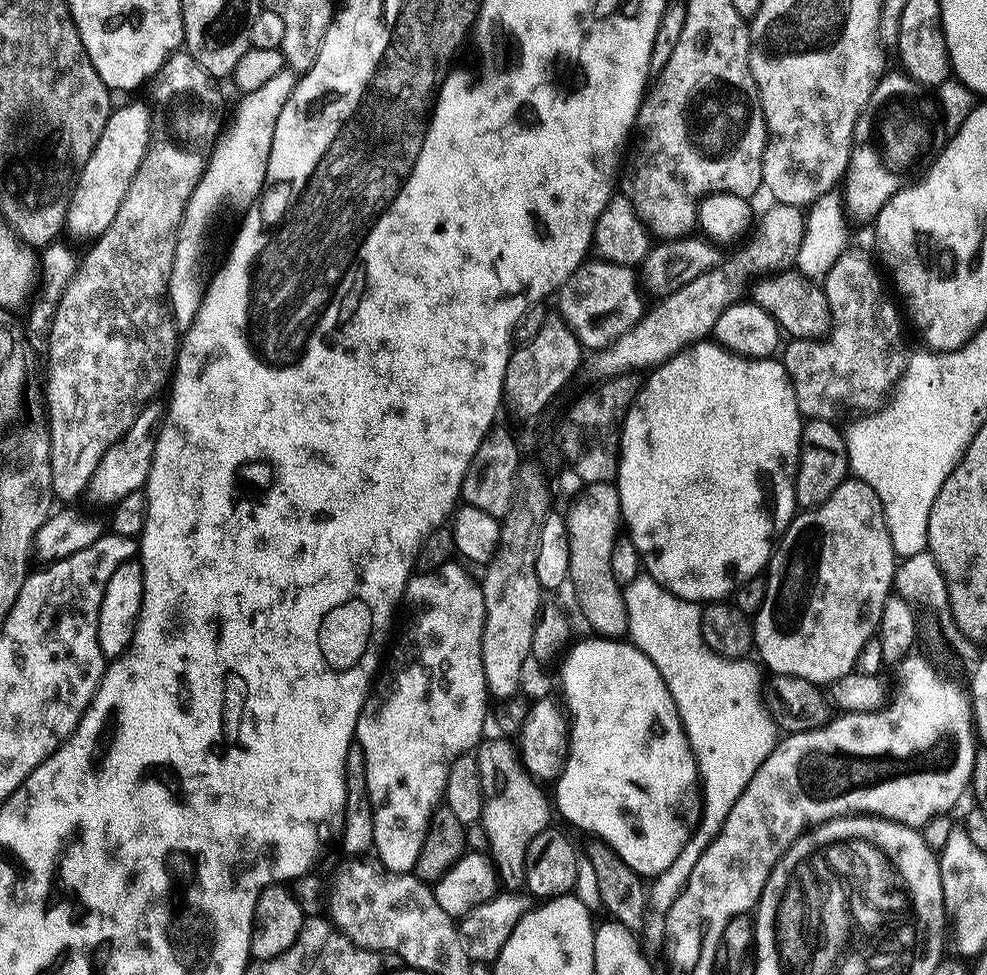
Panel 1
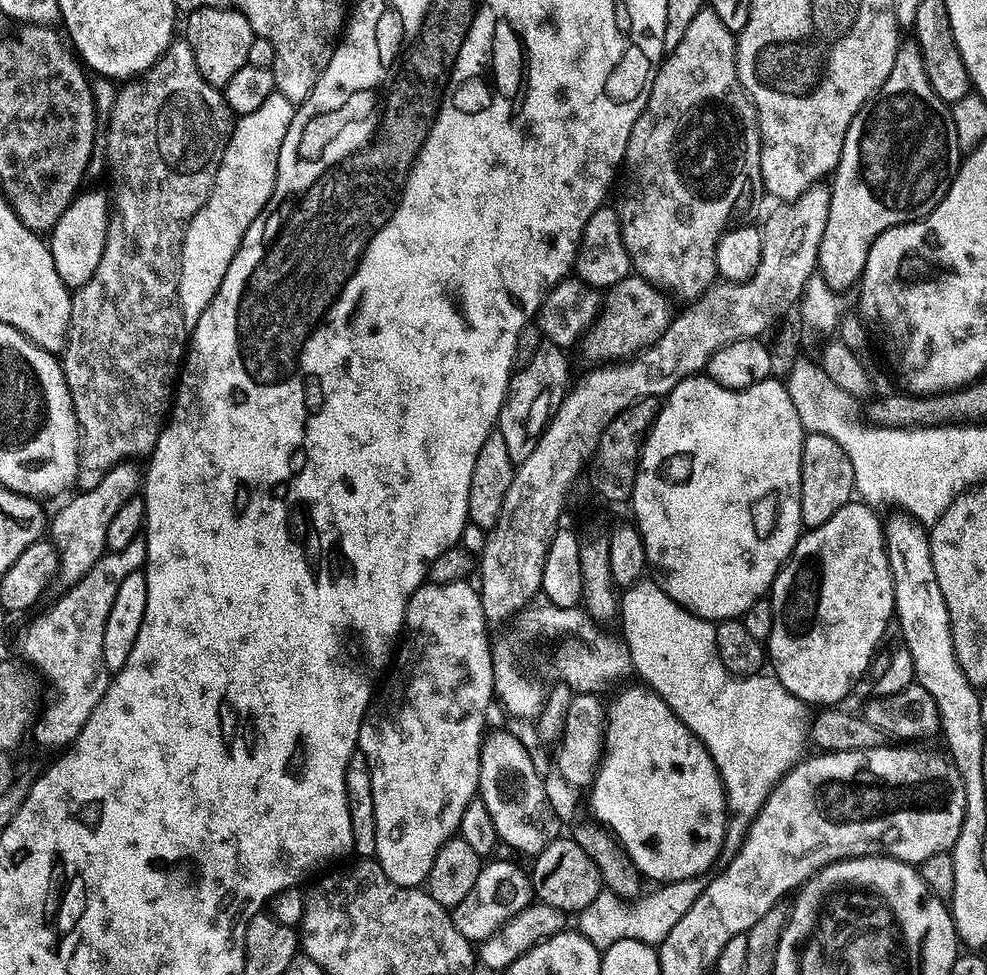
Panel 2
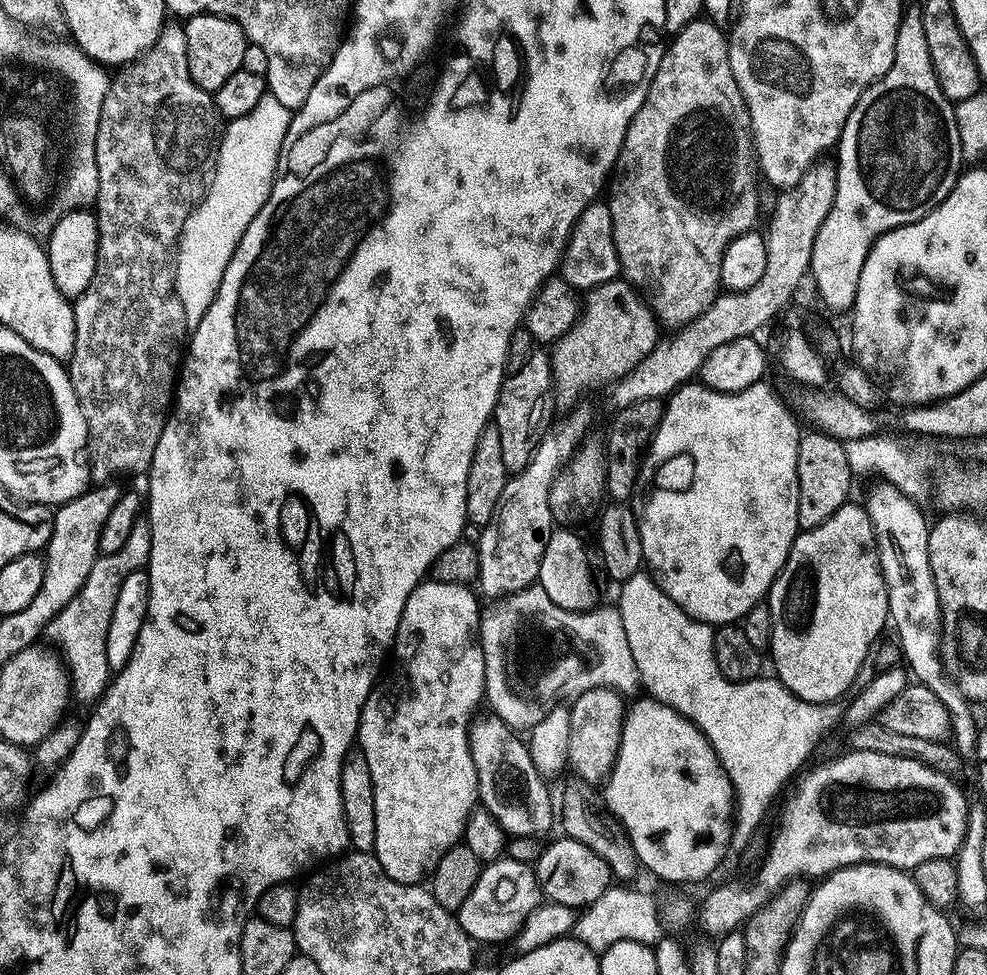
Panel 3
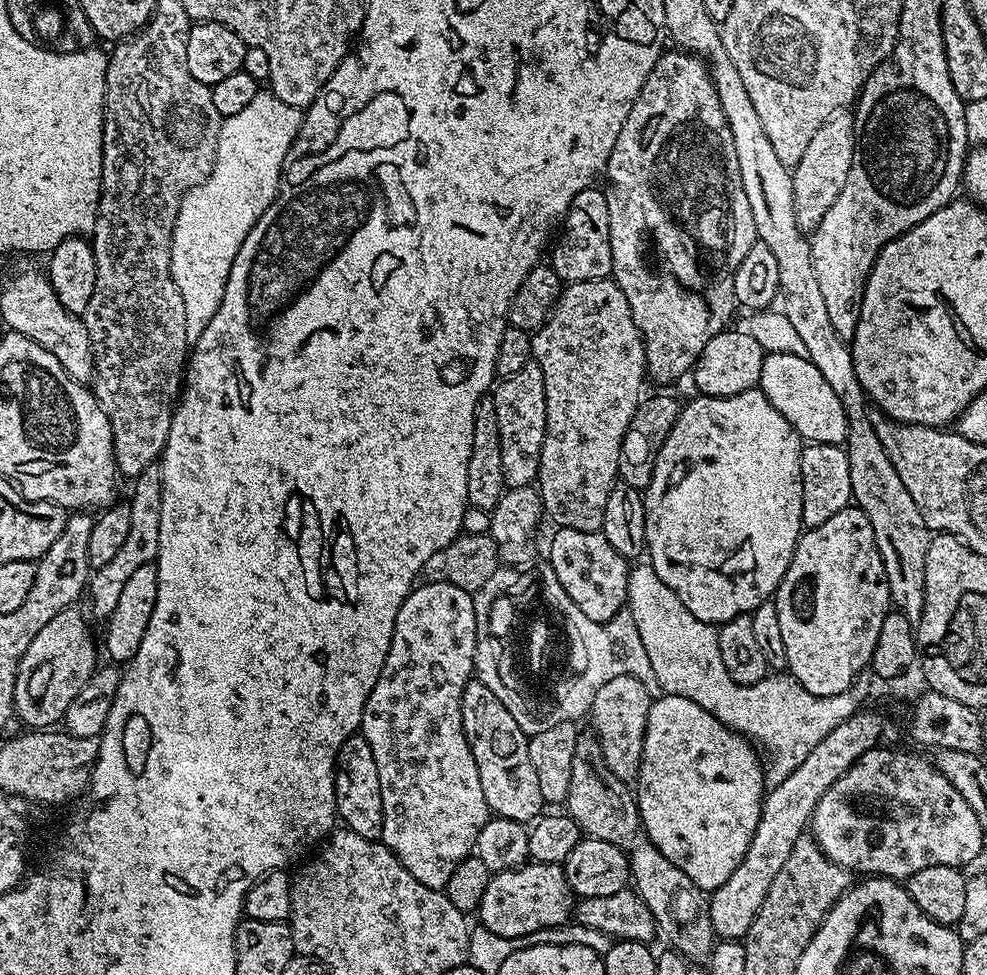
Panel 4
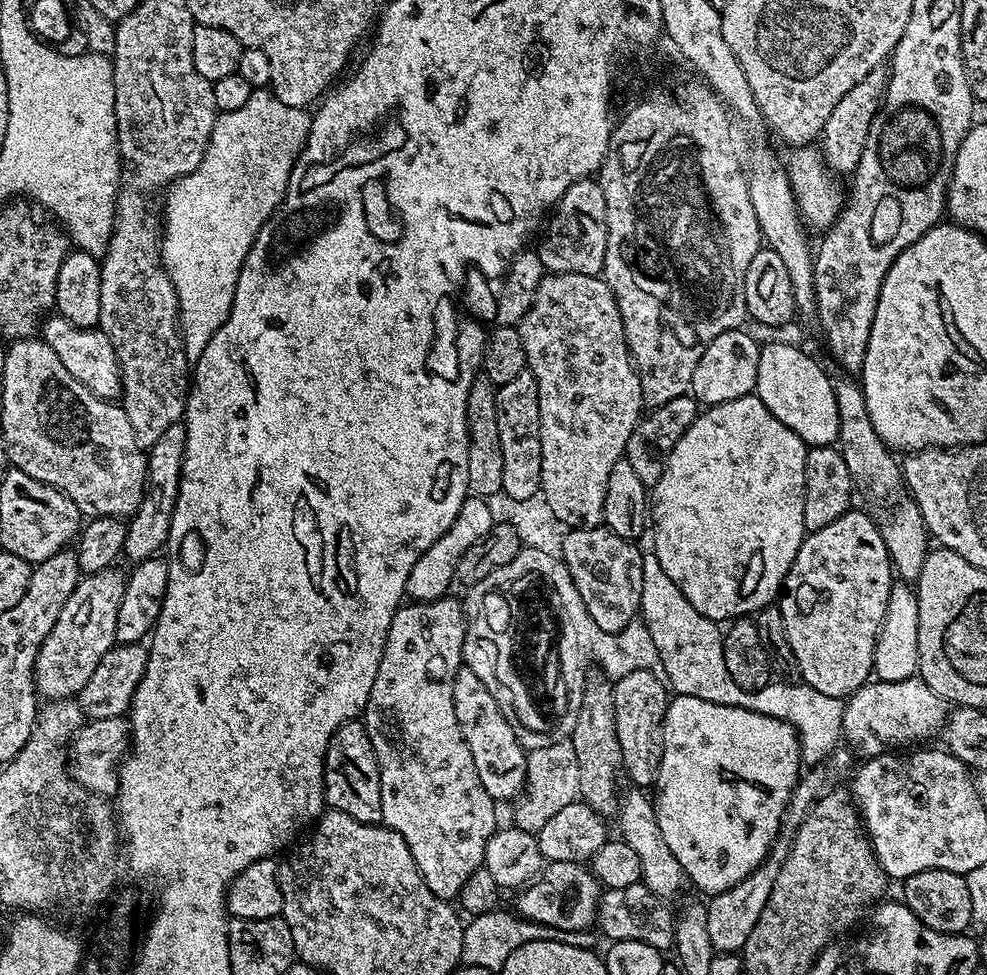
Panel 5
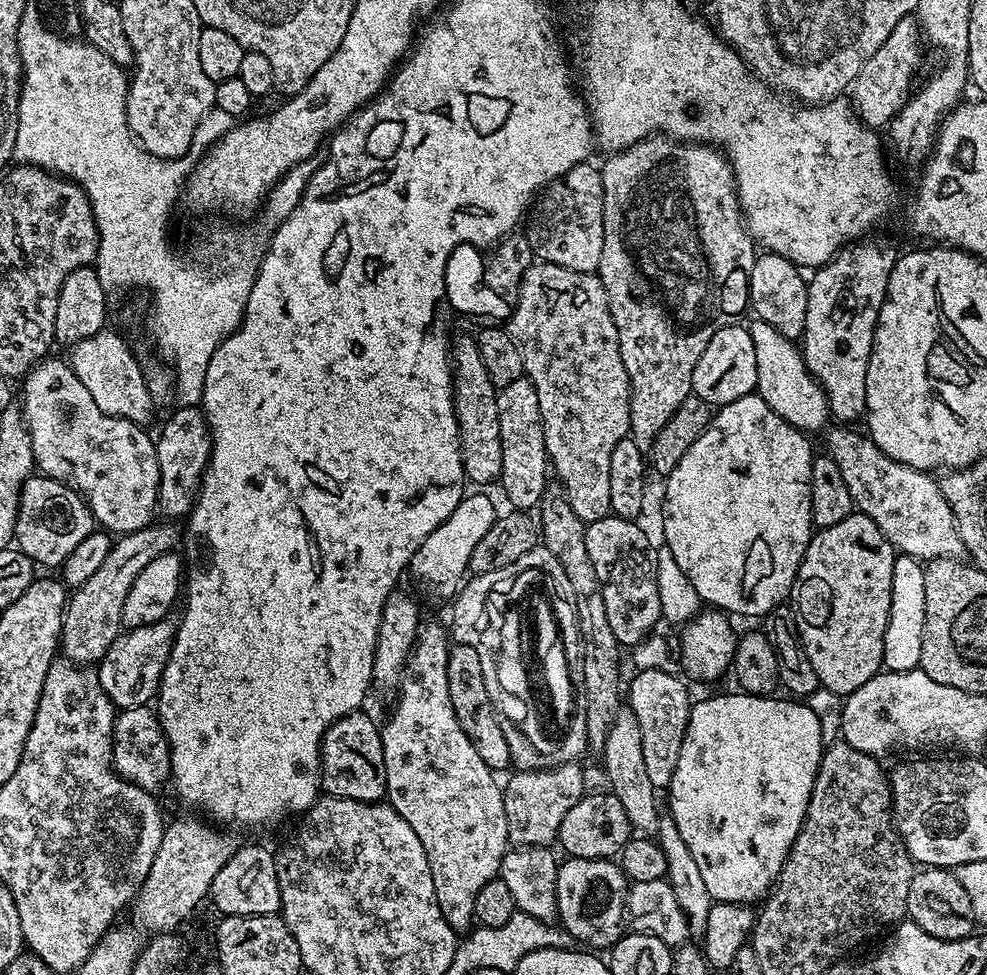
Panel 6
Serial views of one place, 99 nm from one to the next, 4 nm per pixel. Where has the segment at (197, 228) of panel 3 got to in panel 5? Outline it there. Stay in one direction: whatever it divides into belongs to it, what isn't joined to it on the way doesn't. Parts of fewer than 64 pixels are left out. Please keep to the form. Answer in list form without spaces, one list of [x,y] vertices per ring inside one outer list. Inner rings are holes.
[[[257,88],[240,109],[217,115],[200,167],[167,189],[163,197],[160,259],[180,303],[179,325],[189,361],[200,357],[202,350],[206,350],[206,342],[210,342],[222,322],[228,320],[246,254],[250,254],[254,238],[284,200],[292,168],[308,141],[309,123],[310,116],[305,109],[286,106],[286,102],[278,102],[268,88]]]

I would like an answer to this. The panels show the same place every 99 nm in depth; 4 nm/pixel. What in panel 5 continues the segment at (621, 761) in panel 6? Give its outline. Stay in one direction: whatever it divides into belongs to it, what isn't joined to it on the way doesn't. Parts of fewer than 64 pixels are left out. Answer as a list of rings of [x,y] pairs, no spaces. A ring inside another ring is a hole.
[[[628,786],[625,792],[623,789],[619,802],[619,835],[628,843],[630,850],[634,850],[634,854],[638,854],[641,881],[656,895],[657,899],[663,902],[670,901],[671,896],[676,896],[683,890],[684,884],[686,885],[686,877],[678,858],[674,858],[670,846],[666,846],[666,838],[662,838],[653,797],[643,788]]]

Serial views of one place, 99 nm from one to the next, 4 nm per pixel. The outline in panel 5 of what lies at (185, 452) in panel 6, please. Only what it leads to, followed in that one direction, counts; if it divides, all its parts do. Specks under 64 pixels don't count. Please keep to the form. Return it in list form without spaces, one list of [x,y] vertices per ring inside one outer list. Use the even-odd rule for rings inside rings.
[[[183,423],[174,426],[166,426],[159,429],[156,441],[152,449],[147,449],[148,458],[148,482],[144,489],[144,497],[138,506],[138,510],[130,517],[126,524],[126,542],[124,543],[124,556],[132,559],[132,562],[151,560],[156,552],[165,547],[168,542],[168,531],[174,514],[174,506],[178,498],[178,486],[180,485],[180,467],[184,461],[186,450],[186,430]]]

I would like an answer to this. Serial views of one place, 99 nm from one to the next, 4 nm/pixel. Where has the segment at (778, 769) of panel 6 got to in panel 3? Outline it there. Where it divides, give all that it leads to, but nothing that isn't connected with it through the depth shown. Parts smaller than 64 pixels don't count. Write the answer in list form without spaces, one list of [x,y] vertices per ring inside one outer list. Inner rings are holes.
[[[643,698],[636,705],[627,711],[627,717],[624,721],[624,731],[620,751],[617,756],[616,767],[613,768],[612,775],[608,777],[604,788],[603,803],[607,809],[624,825],[628,831],[630,842],[636,851],[637,861],[650,868],[656,875],[662,876],[666,880],[673,880],[676,884],[688,884],[691,880],[704,880],[717,867],[721,867],[725,853],[729,851],[731,834],[734,825],[734,795],[731,778],[728,772],[723,768],[720,757],[717,756],[712,744],[704,736],[703,732],[696,727],[692,721],[683,716],[680,712],[675,712],[670,706],[666,706],[660,700]]]

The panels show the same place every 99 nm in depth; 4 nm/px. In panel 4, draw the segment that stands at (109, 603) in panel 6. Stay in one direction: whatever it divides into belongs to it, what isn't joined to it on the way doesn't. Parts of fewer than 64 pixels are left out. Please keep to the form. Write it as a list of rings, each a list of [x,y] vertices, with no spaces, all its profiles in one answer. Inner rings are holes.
[[[73,606],[54,614],[30,642],[18,666],[18,682],[14,686],[14,706],[21,725],[32,730],[48,730],[59,725],[74,698],[78,698],[86,682],[98,667],[96,648],[88,637],[88,624]]]

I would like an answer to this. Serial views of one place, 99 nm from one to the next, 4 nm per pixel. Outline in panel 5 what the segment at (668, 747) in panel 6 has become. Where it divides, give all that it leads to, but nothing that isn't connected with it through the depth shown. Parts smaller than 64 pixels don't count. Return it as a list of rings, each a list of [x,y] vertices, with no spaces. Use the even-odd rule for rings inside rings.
[[[638,670],[617,679],[613,683],[612,692],[614,694],[615,729],[618,732],[623,771],[628,771],[628,776],[632,779],[629,781],[635,787],[651,789],[660,778],[660,754],[657,740],[670,699],[667,687],[650,671]]]

